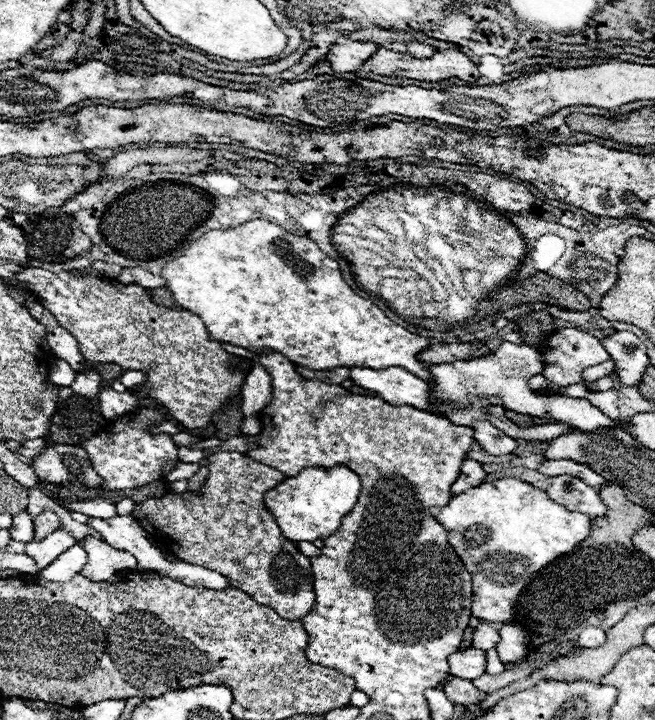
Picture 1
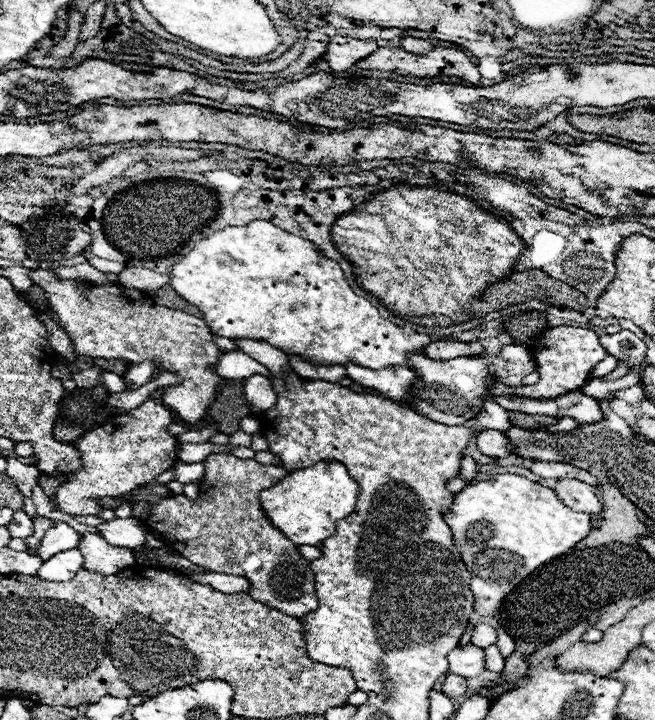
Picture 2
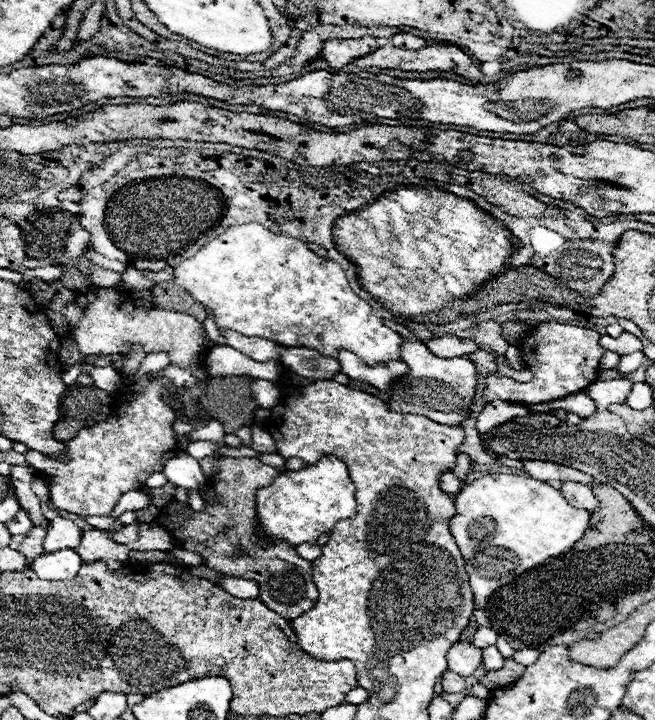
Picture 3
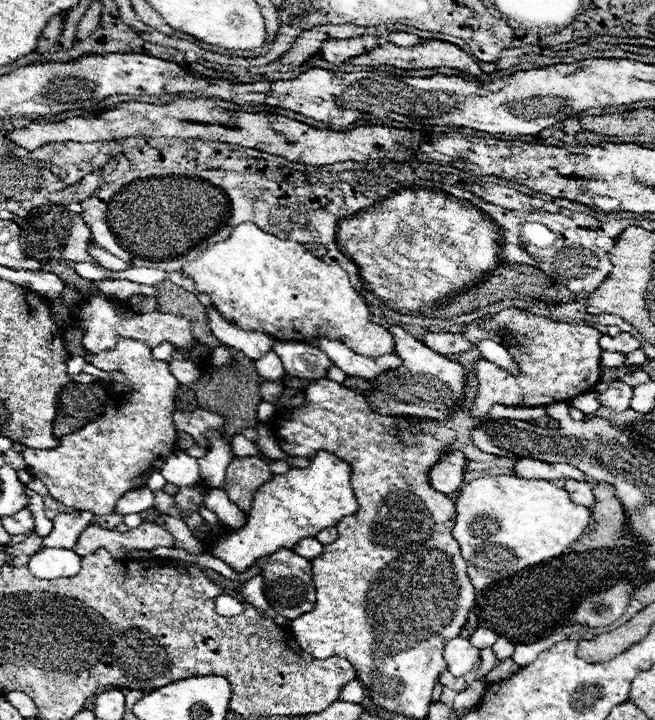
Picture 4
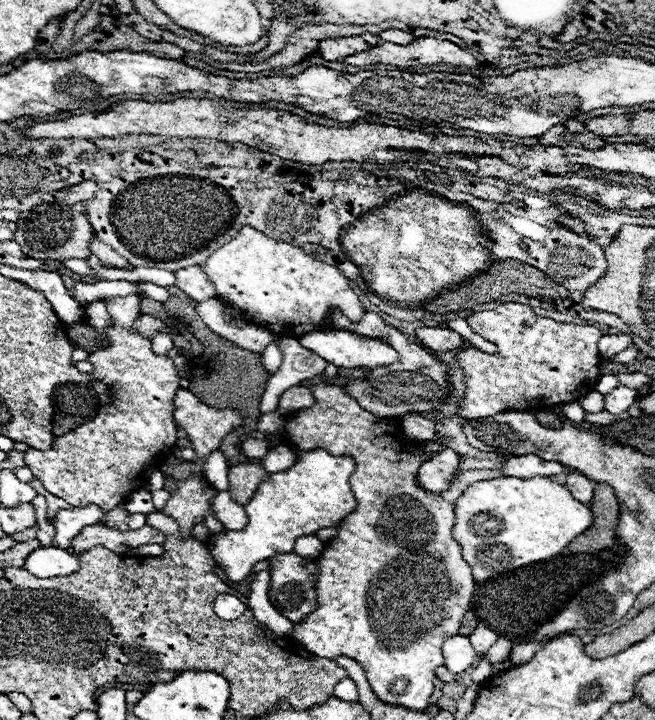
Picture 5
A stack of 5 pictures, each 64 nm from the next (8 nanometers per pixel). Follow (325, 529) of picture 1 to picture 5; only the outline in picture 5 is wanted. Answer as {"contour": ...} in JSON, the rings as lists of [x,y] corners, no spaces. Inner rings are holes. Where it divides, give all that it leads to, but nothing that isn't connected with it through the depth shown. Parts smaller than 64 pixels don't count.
{"contour":[[[316,448],[298,452],[298,460],[288,470],[268,474],[244,506],[248,514],[246,528],[220,532],[210,544],[210,554],[226,572],[228,580],[232,584],[242,582],[256,562],[276,554],[290,554],[300,536],[336,526],[348,516],[358,504],[350,486],[354,470],[356,464],[350,456],[330,456],[322,448]]]}

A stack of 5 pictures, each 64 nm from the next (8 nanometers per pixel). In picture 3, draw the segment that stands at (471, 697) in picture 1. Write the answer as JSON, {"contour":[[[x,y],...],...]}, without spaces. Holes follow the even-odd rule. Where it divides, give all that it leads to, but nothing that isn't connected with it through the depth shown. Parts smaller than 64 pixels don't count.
{"contour":[[[446,670],[446,674],[442,674],[440,684],[442,684],[444,692],[454,692],[454,694],[458,694],[458,692],[464,692],[464,690],[466,690],[464,678],[458,676],[458,674],[454,674],[454,672],[448,672],[448,670]]]}

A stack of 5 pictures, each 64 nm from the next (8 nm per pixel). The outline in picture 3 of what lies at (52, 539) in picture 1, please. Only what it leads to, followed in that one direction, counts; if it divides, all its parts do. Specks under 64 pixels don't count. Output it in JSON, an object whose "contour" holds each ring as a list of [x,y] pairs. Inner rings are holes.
{"contour":[[[56,516],[50,522],[48,534],[44,538],[44,550],[50,552],[50,550],[58,550],[62,546],[76,548],[80,544],[80,536],[82,536],[82,530],[72,520]]]}

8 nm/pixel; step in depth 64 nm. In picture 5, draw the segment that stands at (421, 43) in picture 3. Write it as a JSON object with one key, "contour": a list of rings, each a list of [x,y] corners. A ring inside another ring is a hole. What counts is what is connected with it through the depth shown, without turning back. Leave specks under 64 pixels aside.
{"contour":[[[386,30],[386,32],[380,34],[380,40],[382,40],[382,42],[392,42],[392,44],[400,44],[400,46],[410,44],[414,38],[416,38],[416,36],[404,32],[404,30]]]}

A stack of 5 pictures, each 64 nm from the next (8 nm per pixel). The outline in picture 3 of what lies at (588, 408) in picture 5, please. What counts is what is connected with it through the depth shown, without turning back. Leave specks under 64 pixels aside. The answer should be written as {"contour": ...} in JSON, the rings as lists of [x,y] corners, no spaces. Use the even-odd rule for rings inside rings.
{"contour":[[[584,392],[570,394],[566,398],[560,398],[560,400],[554,400],[554,402],[546,402],[546,404],[532,404],[528,408],[536,410],[536,412],[550,412],[554,408],[564,408],[566,412],[574,412],[580,418],[590,418],[598,410],[596,402],[588,394],[584,394]]]}

